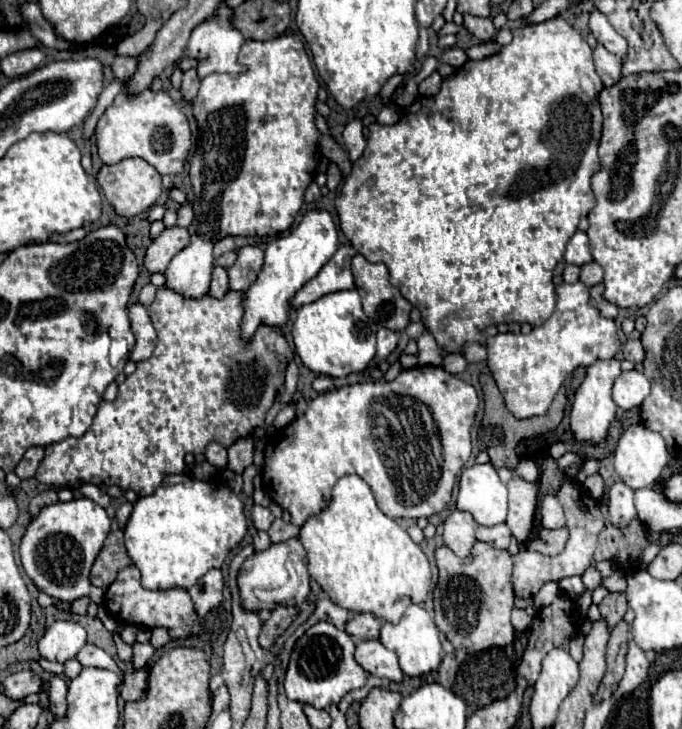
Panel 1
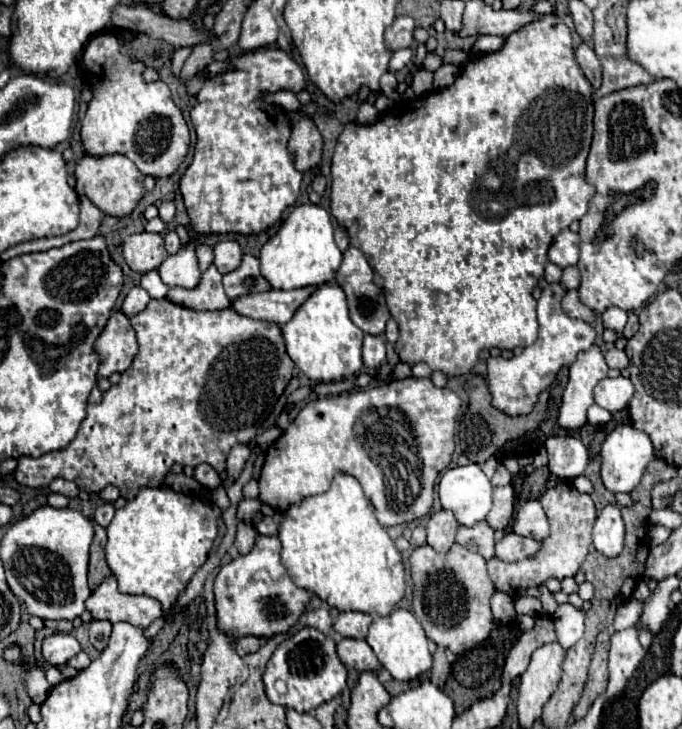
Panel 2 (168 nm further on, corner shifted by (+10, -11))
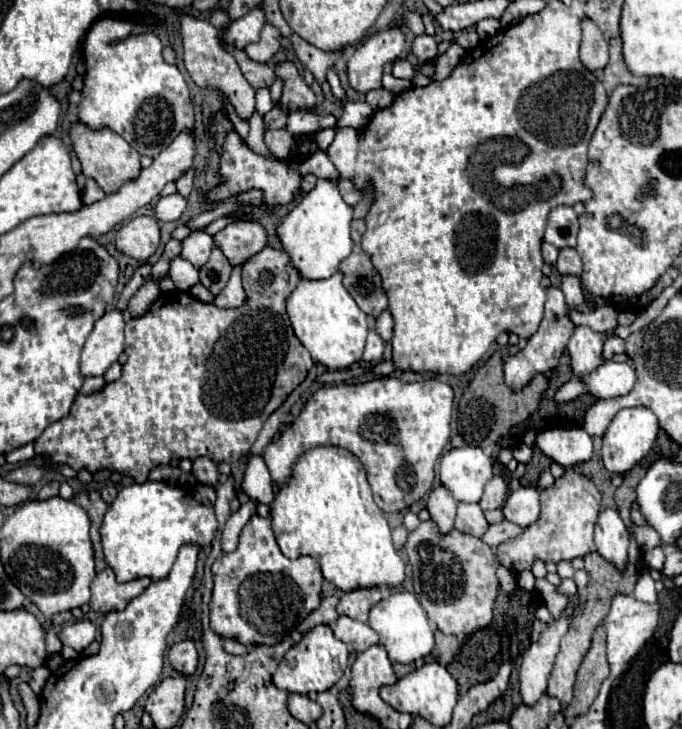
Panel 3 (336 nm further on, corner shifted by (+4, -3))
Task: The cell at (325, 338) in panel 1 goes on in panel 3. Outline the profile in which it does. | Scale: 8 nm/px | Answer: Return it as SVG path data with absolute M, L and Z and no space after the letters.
M339 271L333 277L321 281L301 279L287 299L287 315L297 339L311 353L313 361L325 365L329 371L339 371L361 361L369 329L367 315L357 307L341 281L343 273Z

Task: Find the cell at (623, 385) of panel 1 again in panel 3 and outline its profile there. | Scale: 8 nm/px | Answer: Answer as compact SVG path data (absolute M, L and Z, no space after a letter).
M607 361L605 365L597 367L591 375L585 377L589 393L599 399L613 399L627 395L635 385L635 369L629 363L615 363Z

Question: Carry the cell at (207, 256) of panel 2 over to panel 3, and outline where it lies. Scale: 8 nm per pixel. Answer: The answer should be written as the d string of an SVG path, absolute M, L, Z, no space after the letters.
M195 231L191 233L187 239L183 239L183 251L181 257L187 259L189 263L193 263L197 269L203 267L211 255L213 249L213 239L207 233Z

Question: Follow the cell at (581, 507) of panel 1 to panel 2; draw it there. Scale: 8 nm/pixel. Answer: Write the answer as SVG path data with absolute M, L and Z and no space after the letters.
M561 481L559 485L555 485L543 493L541 505L543 505L549 525L551 525L549 537L541 541L541 549L533 557L527 557L527 559L515 561L515 563L505 563L495 557L487 561L487 571L489 571L489 577L495 585L495 589L505 591L511 597L523 595L527 587L537 587L537 585L545 583L549 577L555 577L555 579L575 577L575 573L579 571L579 567L585 561L589 547L591 547L591 529L597 519L597 509L595 509L593 499L587 493L579 493L573 487L573 483Z

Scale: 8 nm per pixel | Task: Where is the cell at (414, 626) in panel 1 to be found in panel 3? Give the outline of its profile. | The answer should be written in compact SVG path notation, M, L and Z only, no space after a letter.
M397 591L389 599L377 603L369 613L369 625L379 635L379 641L387 649L391 661L413 663L417 659L427 657L435 647L427 613L421 607L421 603L415 599L415 595L409 591Z

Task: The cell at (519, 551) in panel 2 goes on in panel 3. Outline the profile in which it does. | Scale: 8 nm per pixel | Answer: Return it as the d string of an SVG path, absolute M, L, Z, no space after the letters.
M501 521L501 523L497 523L497 525L491 525L481 539L483 539L489 547L495 549L495 547L499 547L501 543L505 543L507 539L515 539L515 535L523 535L523 531L525 531L525 527L519 527L519 525L511 523L511 521Z

